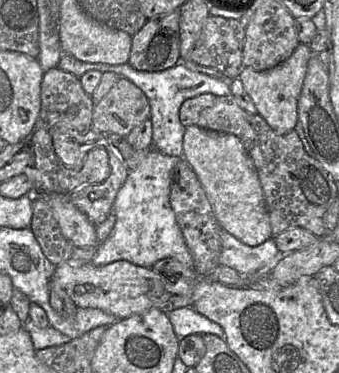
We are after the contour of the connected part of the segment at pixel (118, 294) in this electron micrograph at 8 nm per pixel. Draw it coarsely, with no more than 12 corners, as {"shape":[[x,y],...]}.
{"shape":[[124,260],[53,267],[77,308],[117,319],[192,307],[196,281],[170,283]]}

